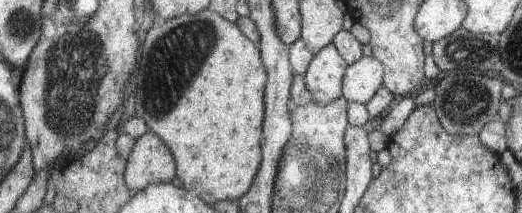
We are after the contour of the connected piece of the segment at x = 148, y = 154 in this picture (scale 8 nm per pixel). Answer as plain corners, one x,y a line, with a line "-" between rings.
148,131
136,140
136,145
132,153
127,157
128,162
128,187
142,191
151,183
172,183
174,177
178,175
178,167
175,163
174,153
154,133

